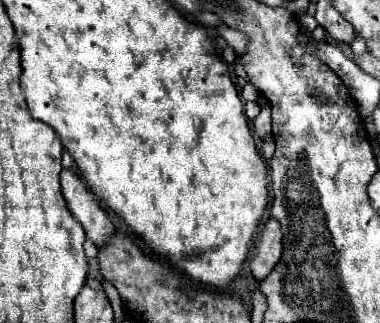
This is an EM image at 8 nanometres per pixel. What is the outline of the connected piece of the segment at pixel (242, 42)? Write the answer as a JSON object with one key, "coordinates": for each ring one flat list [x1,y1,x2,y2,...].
{"coordinates":[[218,25,216,31,220,33,220,37,226,39,228,45,232,45,232,47,236,49,236,53,238,53,238,59,236,59,236,61,240,63,240,55,242,55,242,51,246,49,246,35,240,33,240,31,234,31,234,29,226,27,226,25]]}

